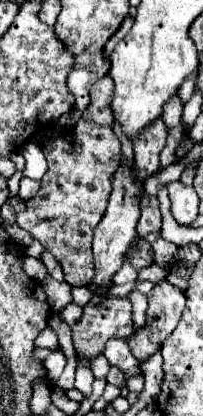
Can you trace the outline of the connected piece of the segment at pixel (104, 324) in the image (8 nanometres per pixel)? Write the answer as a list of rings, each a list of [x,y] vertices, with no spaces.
[[[116,297],[116,299],[106,299],[100,305],[86,305],[82,319],[72,327],[72,341],[74,349],[78,355],[78,361],[86,361],[90,367],[92,359],[96,355],[102,355],[102,347],[106,347],[106,341],[118,337],[118,339],[128,339],[134,333],[134,321],[132,321],[132,307],[128,299]]]

